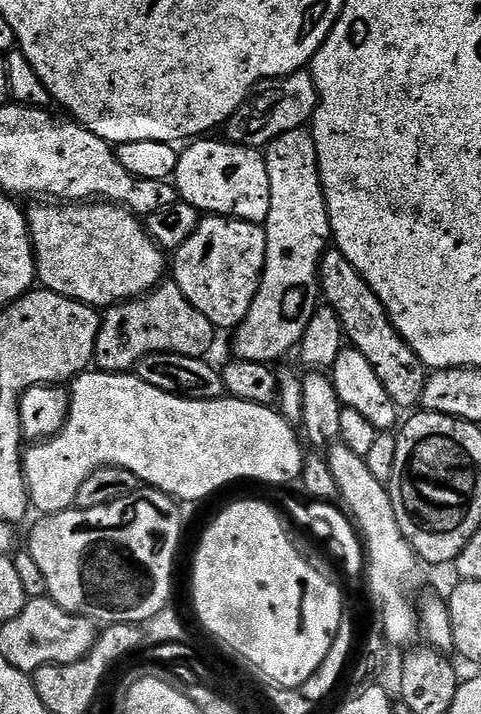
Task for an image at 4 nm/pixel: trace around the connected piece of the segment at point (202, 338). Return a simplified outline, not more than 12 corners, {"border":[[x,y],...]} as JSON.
{"border":[[161,282],[103,313],[94,364],[131,373],[150,354],[207,357],[218,336]]}

